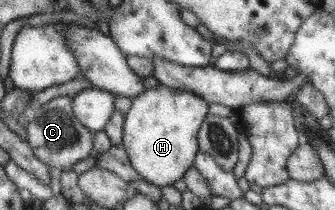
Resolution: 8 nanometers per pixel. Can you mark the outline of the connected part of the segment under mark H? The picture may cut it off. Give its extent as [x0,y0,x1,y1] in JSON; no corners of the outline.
[123,85,208,188]

